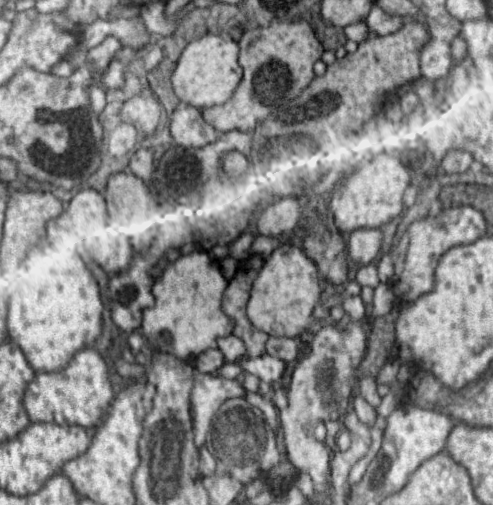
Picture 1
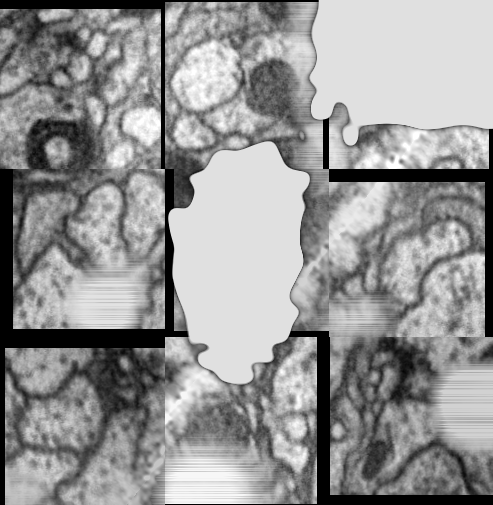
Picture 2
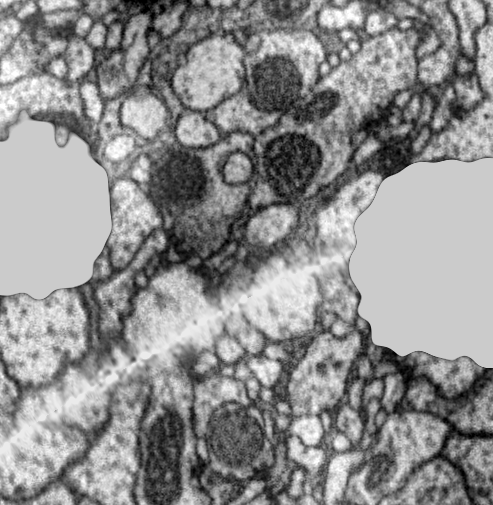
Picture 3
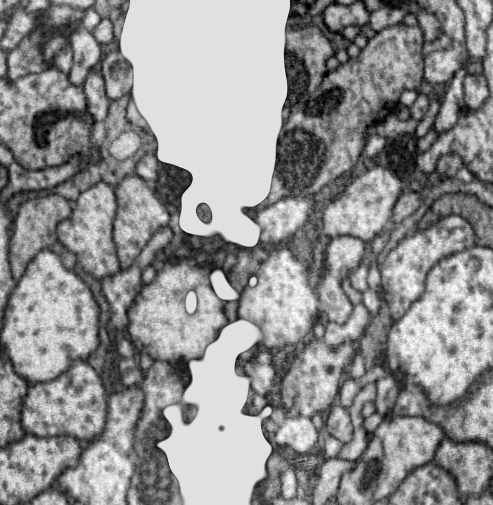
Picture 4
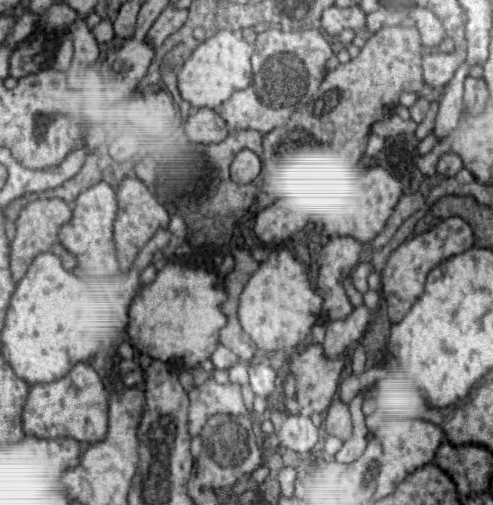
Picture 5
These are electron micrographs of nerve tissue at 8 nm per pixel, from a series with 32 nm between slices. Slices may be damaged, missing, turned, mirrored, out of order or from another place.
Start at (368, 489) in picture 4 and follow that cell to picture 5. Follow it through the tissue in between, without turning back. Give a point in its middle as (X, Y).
(393, 453)

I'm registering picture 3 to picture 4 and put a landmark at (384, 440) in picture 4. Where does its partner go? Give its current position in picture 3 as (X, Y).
(392, 435)

